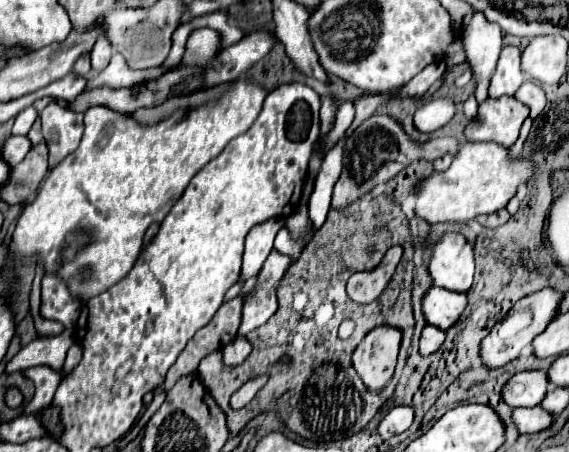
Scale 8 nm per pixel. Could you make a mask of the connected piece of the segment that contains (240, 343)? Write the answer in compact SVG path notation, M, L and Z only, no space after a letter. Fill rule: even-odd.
M234 338L234 342L230 342L224 350L222 350L222 354L224 354L224 364L228 364L228 366L238 366L238 364L242 364L244 360L246 360L246 356L250 354L250 350L252 350L252 346L250 346L250 342L246 340L246 338Z

